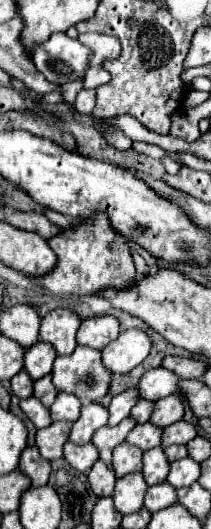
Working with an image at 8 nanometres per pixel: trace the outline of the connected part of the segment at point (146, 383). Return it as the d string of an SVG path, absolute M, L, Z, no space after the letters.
M152 368L140 378L136 388L138 388L140 398L156 402L156 400L160 400L164 396L174 394L178 390L178 382L180 382L180 378L176 374L172 374L170 370Z

